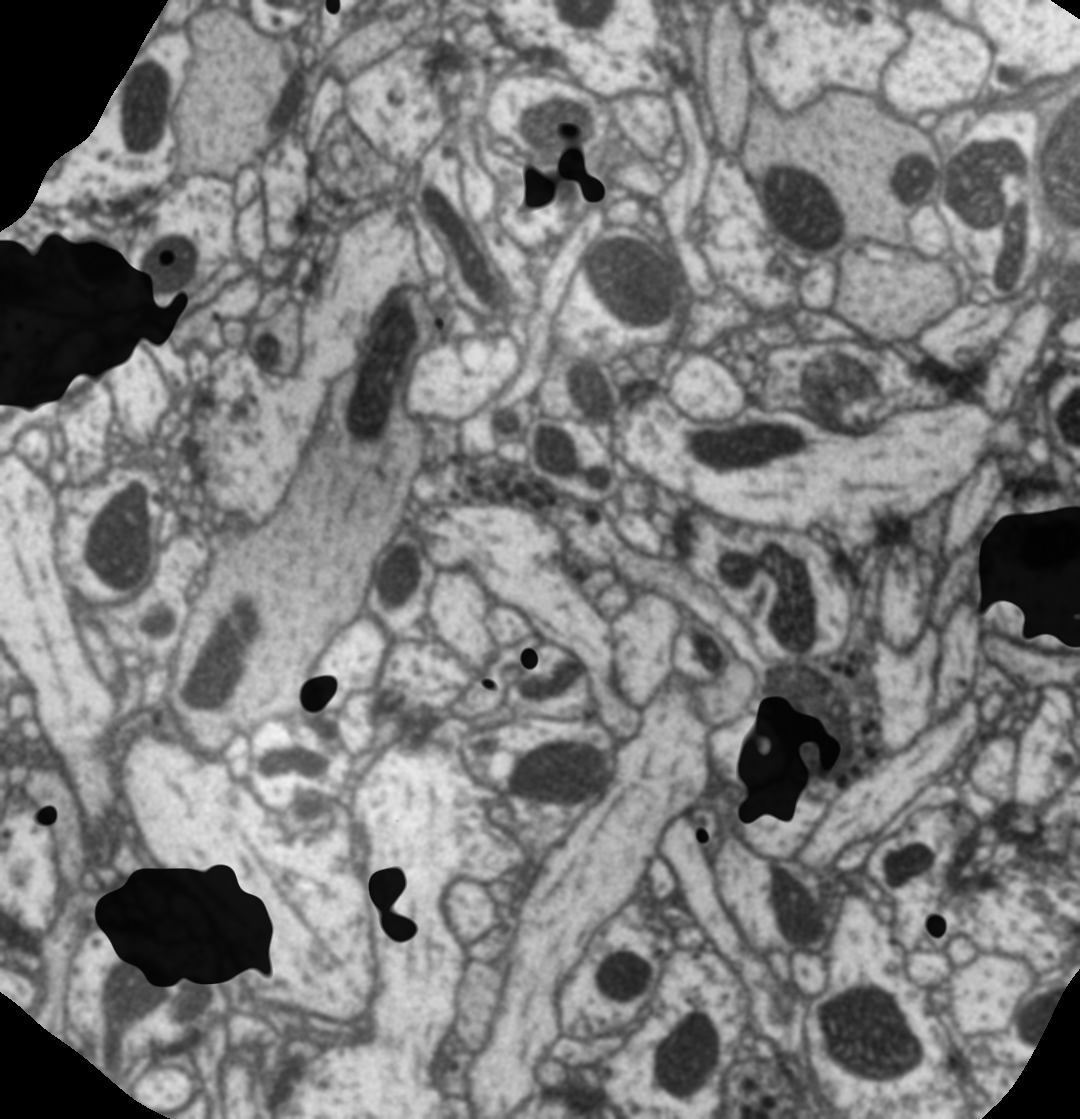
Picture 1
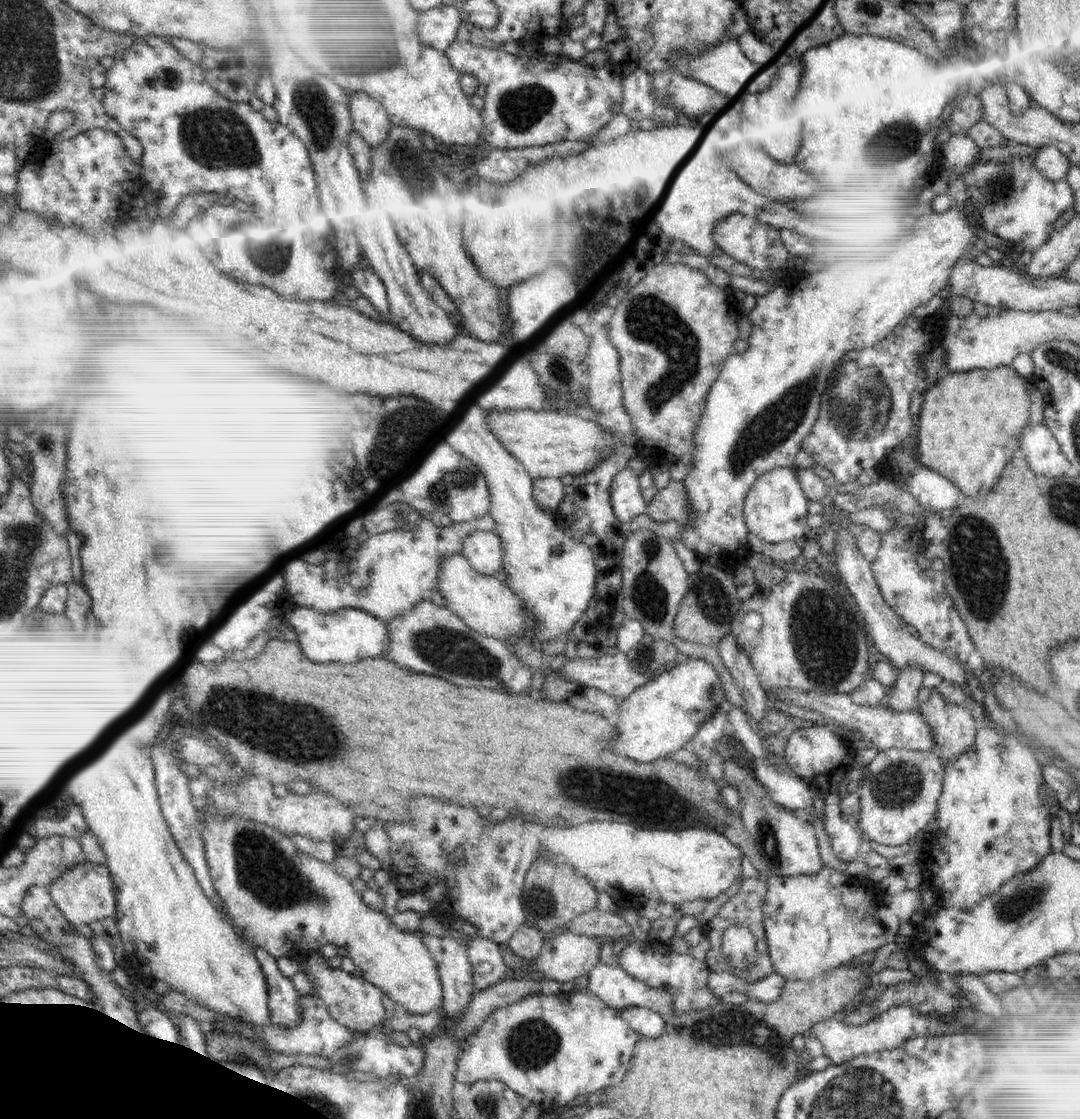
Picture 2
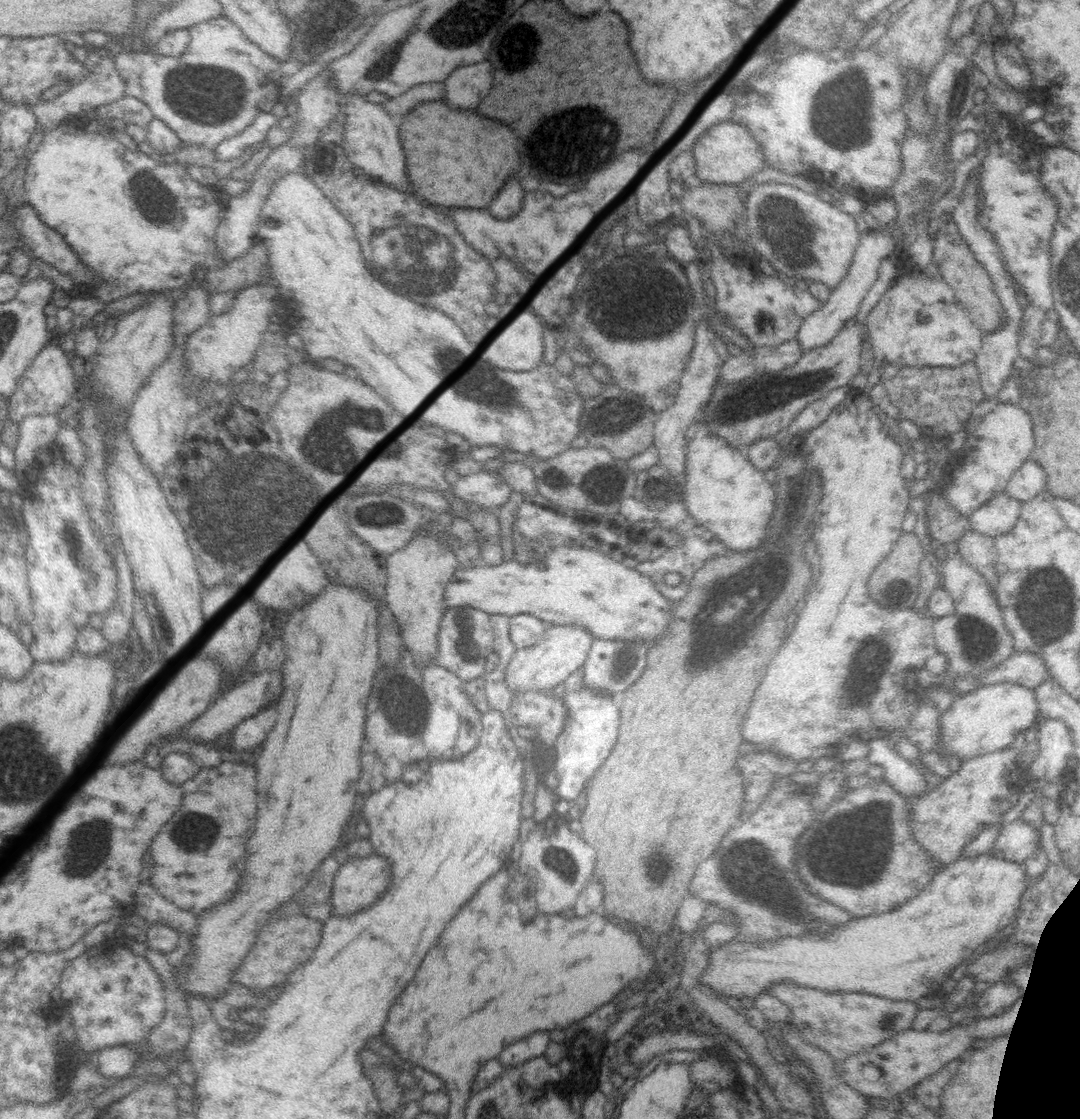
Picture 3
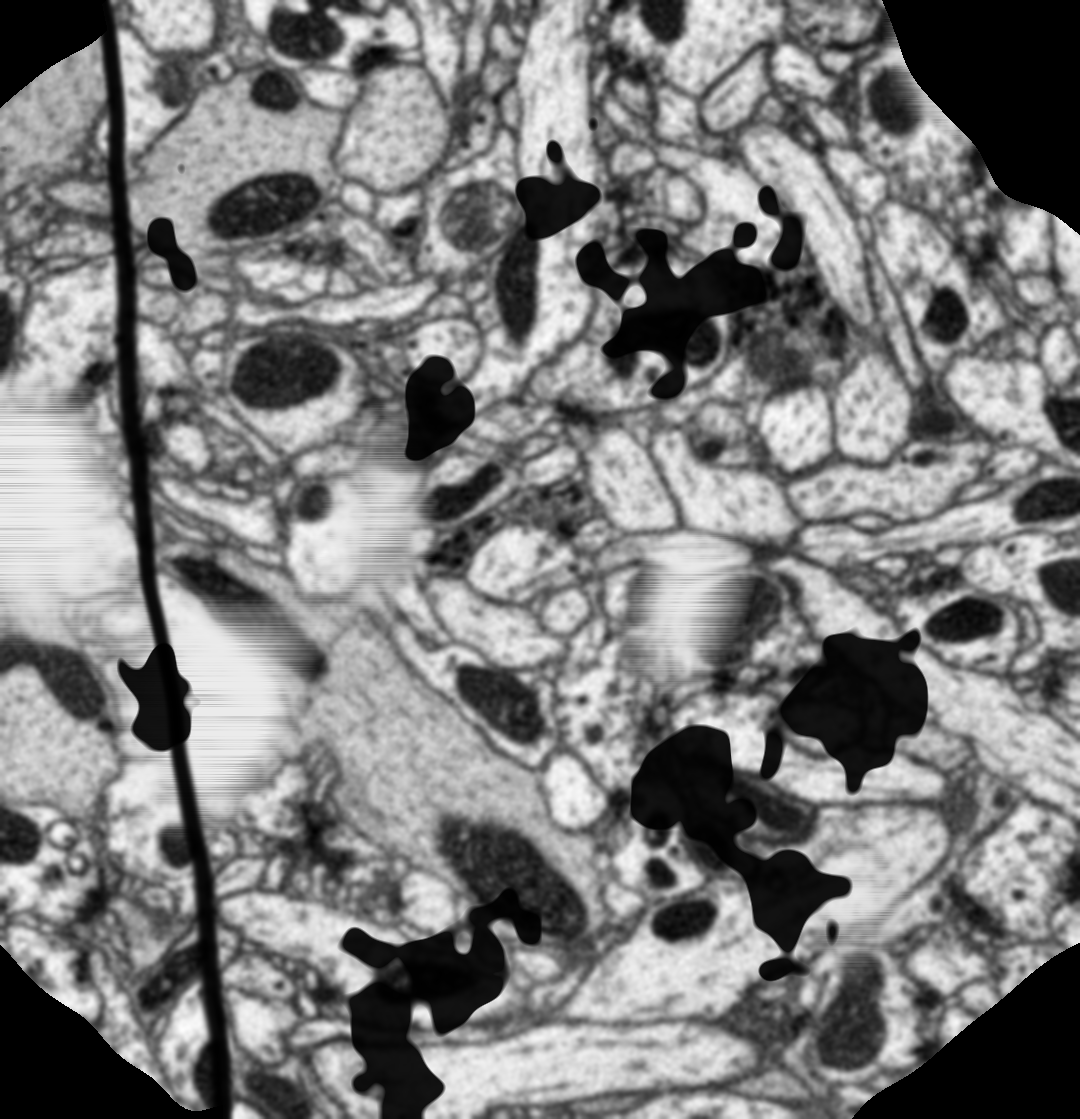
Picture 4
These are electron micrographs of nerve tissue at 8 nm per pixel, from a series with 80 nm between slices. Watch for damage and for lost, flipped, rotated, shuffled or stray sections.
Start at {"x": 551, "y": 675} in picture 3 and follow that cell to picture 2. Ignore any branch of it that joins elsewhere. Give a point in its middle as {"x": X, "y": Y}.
{"x": 488, "y": 605}

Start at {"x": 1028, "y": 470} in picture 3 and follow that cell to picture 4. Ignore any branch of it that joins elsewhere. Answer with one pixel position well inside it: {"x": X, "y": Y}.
{"x": 132, "y": 744}

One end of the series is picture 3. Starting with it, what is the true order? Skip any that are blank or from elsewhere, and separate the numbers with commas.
3, 1, 2, 4

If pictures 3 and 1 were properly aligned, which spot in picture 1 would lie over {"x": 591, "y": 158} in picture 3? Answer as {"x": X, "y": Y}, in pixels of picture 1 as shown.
{"x": 779, "y": 212}

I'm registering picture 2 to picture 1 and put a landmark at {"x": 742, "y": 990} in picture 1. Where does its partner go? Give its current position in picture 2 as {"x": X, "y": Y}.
{"x": 304, "y": 147}

